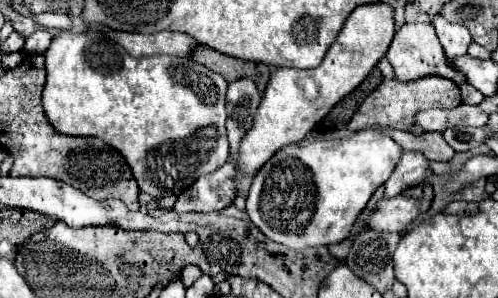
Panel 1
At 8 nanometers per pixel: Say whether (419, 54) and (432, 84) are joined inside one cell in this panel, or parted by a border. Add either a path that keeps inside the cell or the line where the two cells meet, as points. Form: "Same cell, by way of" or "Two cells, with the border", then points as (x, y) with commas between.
Two cells, with the border (395, 78), (399, 81), (407, 82), (413, 81), (413, 79), (425, 78), (427, 75), (440, 75), (441, 77), (451, 79), (453, 83), (459, 86)

